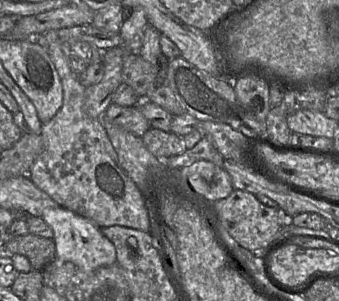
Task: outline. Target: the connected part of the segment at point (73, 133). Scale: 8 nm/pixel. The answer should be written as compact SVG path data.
M50 42L47 52L62 84L63 104L56 115L41 126L44 151L33 163L28 177L59 206L92 220L99 227L119 225L149 232L150 220L143 194L120 166L101 119L91 118L83 110L86 87L69 66L68 42Z

